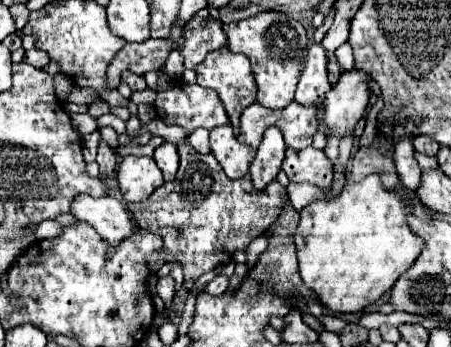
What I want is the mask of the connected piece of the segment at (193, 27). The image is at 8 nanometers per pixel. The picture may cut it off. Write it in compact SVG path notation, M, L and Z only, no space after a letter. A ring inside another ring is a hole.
M192 17L186 27L184 27L184 67L186 69L194 69L198 63L202 63L202 59L218 49L226 45L226 33L222 31L222 21L220 19L200 19L200 17Z

